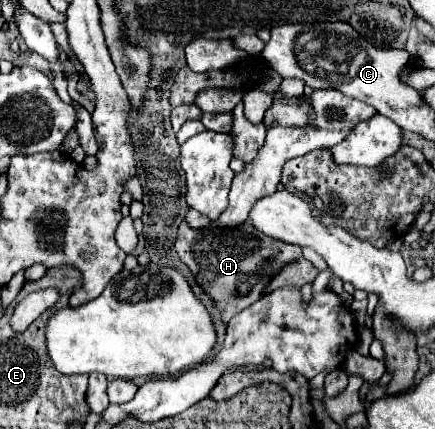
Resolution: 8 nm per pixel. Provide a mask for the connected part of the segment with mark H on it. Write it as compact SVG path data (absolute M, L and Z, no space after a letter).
M184 220L178 226L178 238L174 242L176 252L184 264L192 270L196 282L214 298L222 308L222 320L228 322L232 316L254 304L264 296L270 280L290 262L302 256L302 248L294 244L276 242L270 236L252 236L250 224L236 228L208 226L208 230L194 230Z

